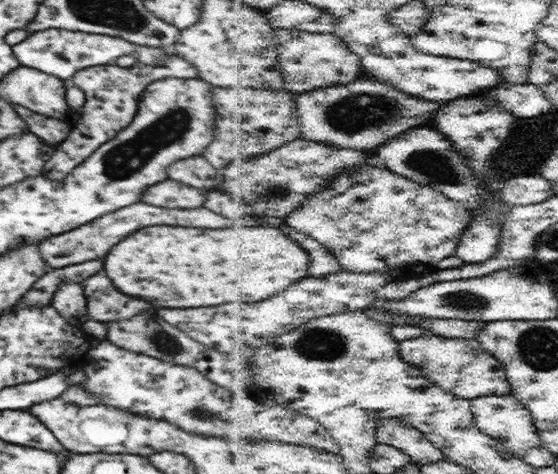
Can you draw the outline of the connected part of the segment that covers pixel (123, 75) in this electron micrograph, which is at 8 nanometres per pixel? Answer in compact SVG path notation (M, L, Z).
M172 52L164 62L160 64L146 64L136 61L130 68L120 68L115 64L104 64L98 68L83 68L80 72L75 72L69 84L84 91L86 100L83 104L84 110L80 112L78 120L71 128L69 135L58 144L54 154L42 167L42 174L50 181L59 181L84 162L101 144L114 138L121 130L128 126L134 114L137 113L138 103L140 102L144 89L155 80L166 78L186 78L198 77L195 66L192 66L182 56Z

